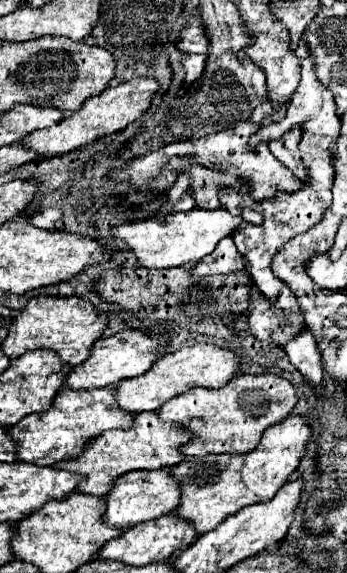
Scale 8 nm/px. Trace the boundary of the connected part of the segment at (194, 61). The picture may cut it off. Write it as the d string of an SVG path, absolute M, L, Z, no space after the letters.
M184 53L182 55L182 67L184 67L184 83L190 85L194 83L204 69L206 55L194 55L194 53Z

